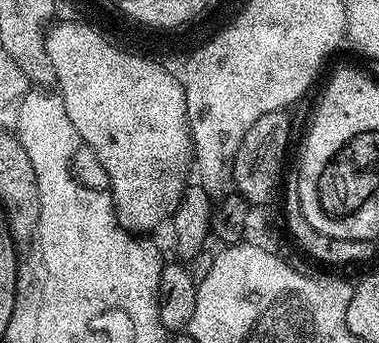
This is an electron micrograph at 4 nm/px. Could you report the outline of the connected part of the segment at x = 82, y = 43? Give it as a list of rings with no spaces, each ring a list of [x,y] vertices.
[[[82,24],[60,27],[52,35],[49,50],[55,59],[55,85],[66,104],[66,114],[70,116],[81,143],[93,149],[108,173],[110,193],[120,215],[121,226],[133,232],[152,232],[148,230],[163,222],[165,225],[176,213],[184,187],[190,182],[188,170],[190,174],[194,166],[192,134],[184,129],[183,99],[177,81],[140,58],[117,53]]]

